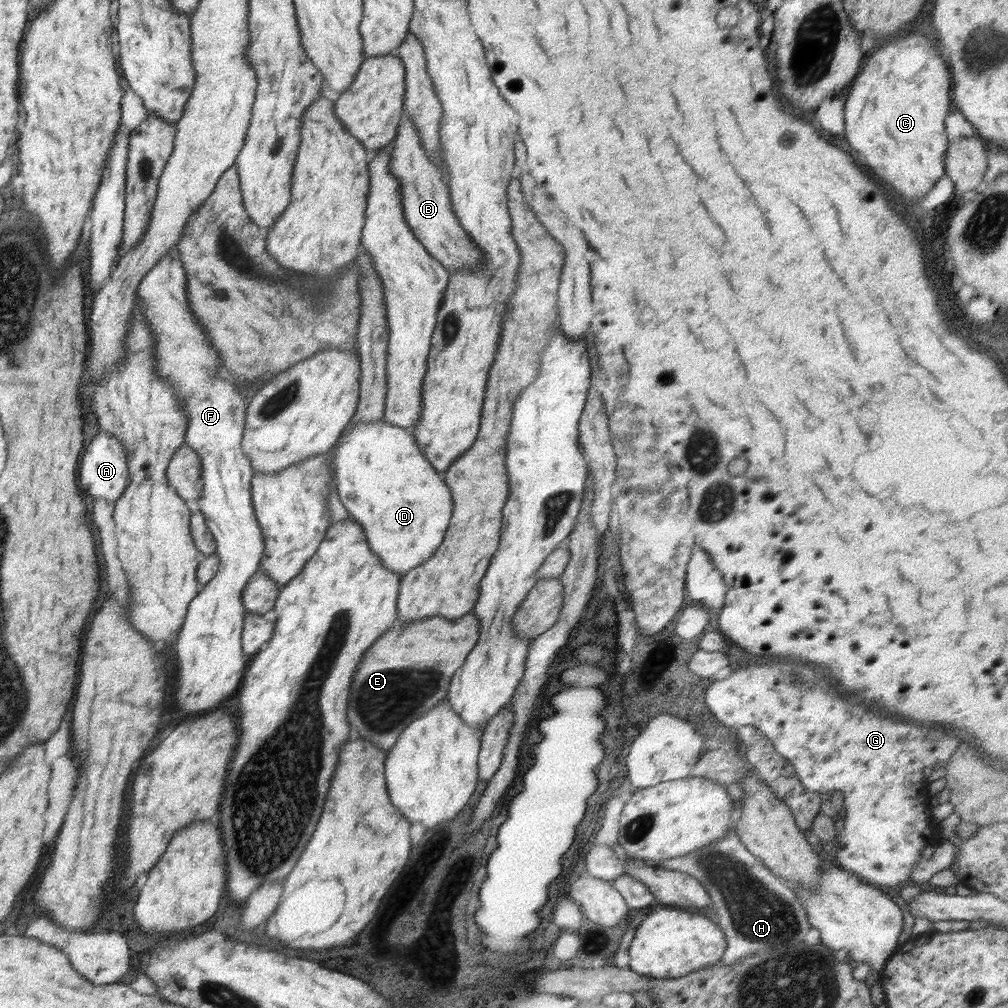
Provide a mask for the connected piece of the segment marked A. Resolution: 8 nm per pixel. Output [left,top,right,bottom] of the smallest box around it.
[81,432,129,502]

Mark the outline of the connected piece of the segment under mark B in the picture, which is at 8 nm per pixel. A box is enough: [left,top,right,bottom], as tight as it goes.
[388,119,484,271]

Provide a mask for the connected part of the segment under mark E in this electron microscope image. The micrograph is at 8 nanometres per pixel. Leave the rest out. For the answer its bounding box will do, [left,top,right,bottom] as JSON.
[348,612,480,752]

